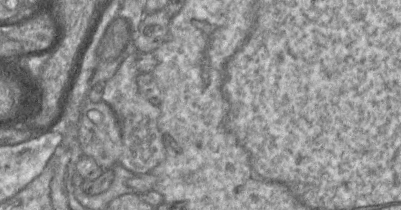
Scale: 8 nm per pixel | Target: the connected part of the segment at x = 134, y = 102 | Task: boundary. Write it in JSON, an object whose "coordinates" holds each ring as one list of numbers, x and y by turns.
{"coordinates":[[136,51,126,57,115,75,105,83,102,97,113,109,121,128,123,152,119,163,134,174,144,174,150,173,165,159,166,150,158,128,161,110,159,106,153,105,143,97,138,90,137,76,140,73,137,68,138,53,146,52]]}

